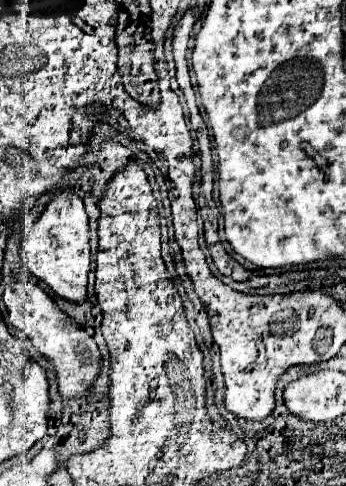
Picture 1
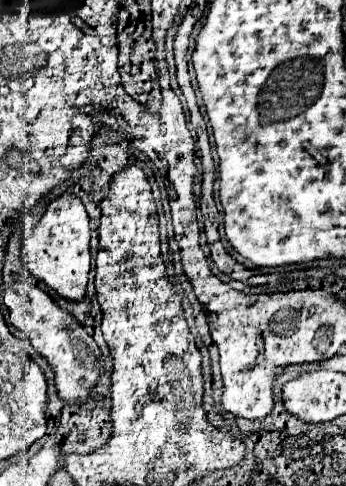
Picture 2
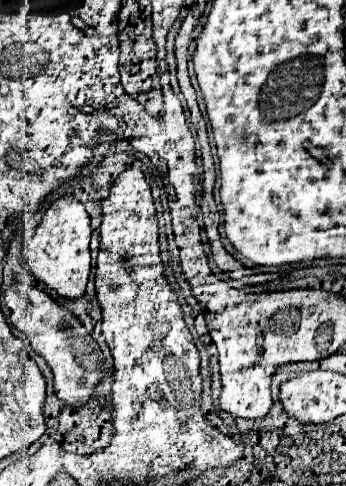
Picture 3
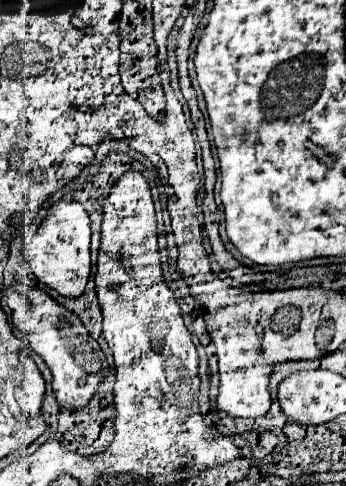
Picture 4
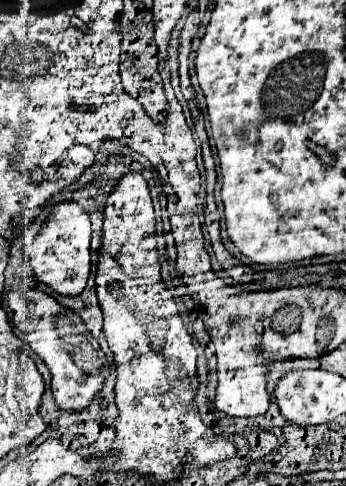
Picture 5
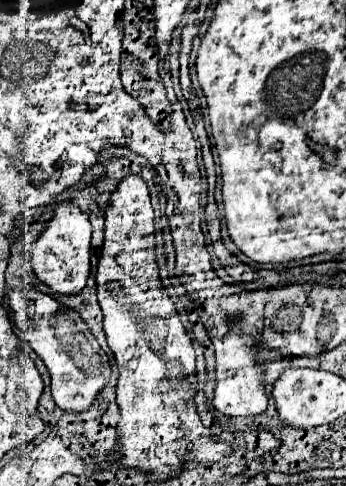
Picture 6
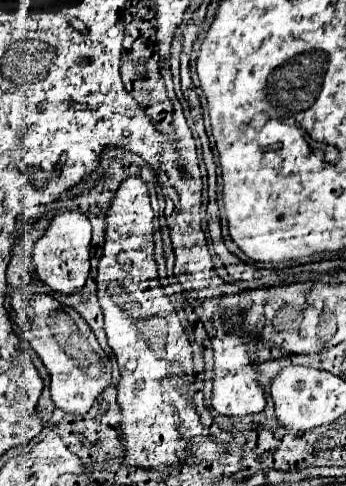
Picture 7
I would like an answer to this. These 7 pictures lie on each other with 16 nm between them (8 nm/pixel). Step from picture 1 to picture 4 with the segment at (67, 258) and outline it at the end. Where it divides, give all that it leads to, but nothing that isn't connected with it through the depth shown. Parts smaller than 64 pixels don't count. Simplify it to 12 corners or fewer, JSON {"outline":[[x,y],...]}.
{"outline":[[72,198],[50,206],[22,254],[61,296],[84,294],[90,218]]}

